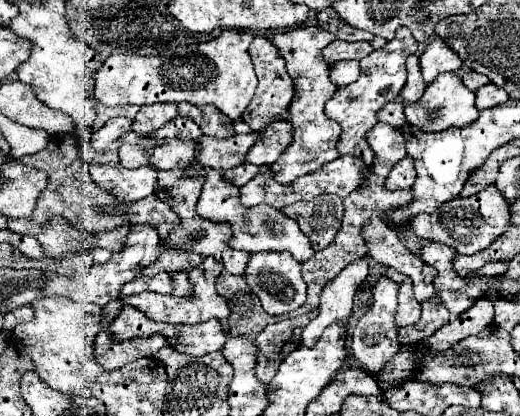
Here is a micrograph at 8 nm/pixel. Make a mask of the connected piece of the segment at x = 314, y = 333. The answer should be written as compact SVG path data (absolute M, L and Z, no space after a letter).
M361 257L359 261L353 261L351 265L347 265L335 279L331 279L323 287L319 315L303 329L305 347L313 347L321 337L321 333L327 329L327 325L335 321L341 321L347 327L355 305L355 293L359 285L365 281L369 273L367 269L369 269L369 259Z

